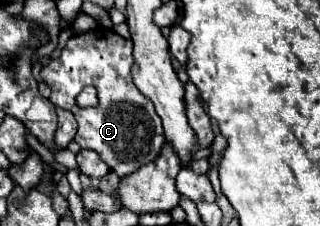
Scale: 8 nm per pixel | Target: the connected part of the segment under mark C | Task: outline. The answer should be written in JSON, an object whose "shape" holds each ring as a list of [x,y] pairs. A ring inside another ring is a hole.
{"shape":[[[99,25],[87,33],[71,37],[61,55],[41,69],[41,79],[51,89],[49,101],[59,109],[65,109],[65,105],[77,105],[75,99],[83,87],[93,85],[97,89],[97,107],[73,107],[73,115],[79,125],[75,141],[83,149],[97,151],[109,169],[119,177],[131,175],[145,163],[153,161],[165,143],[161,119],[155,113],[153,103],[145,99],[145,95],[141,95],[141,91],[133,85],[131,65],[131,39],[125,39],[115,31]]]}

